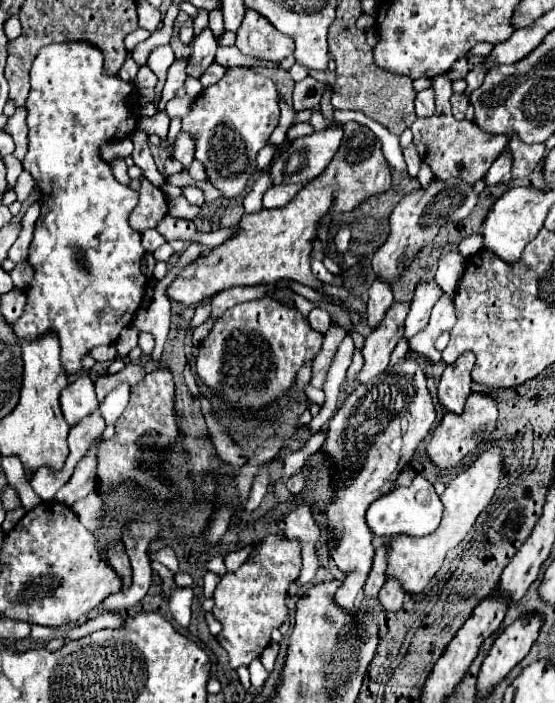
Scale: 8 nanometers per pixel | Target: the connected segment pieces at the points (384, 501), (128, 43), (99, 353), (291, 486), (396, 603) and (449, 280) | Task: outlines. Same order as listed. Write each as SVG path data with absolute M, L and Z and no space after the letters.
M417 475L409 487L395 487L391 493L385 493L367 509L367 525L379 537L395 537L395 535L413 535L423 537L433 533L443 517L443 503L435 493L433 485Z
M138 28L129 33L124 40L127 51L131 52L140 42L145 41L150 35L151 32L143 28Z
M113 345L109 347L95 347L89 351L89 355L97 361L97 363L105 363L105 361L113 361L117 357L117 351Z
M302 470L287 481L287 488L291 494L300 494L305 487L305 475Z
M387 579L387 583L381 587L379 591L379 599L381 599L381 605L387 609L387 611L399 611L401 605L403 605L403 587L399 583L399 579Z
M447 253L447 255L443 255L439 259L439 267L437 267L437 273L435 273L435 281L451 297L455 297L459 279L463 275L463 263L465 263L465 257L461 257L459 253Z

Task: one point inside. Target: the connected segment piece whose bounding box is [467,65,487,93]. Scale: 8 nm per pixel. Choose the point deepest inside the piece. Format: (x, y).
(475, 77)

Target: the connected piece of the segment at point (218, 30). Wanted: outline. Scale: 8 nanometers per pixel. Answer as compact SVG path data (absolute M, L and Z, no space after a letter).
M221 7L209 13L209 27L211 27L211 31L215 31L215 37L219 37L223 33L223 11L221 11Z

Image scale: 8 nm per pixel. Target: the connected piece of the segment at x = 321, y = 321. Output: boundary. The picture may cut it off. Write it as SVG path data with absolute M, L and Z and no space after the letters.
M315 307L311 313L309 313L309 323L313 325L313 327L317 327L317 331L327 331L329 329L329 325L331 325L331 317L329 317L329 313L325 311L325 309L321 309L321 307Z

